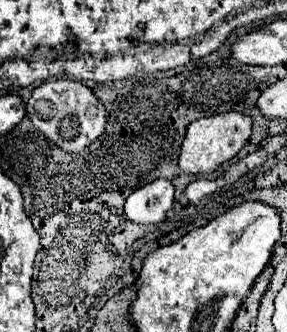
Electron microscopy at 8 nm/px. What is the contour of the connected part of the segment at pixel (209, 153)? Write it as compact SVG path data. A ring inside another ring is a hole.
M227 112L211 118L193 120L187 126L187 134L185 134L181 156L179 156L179 168L187 174L213 172L227 160L235 158L239 150L245 146L245 142L249 140L249 136L251 136L251 118L239 112Z

